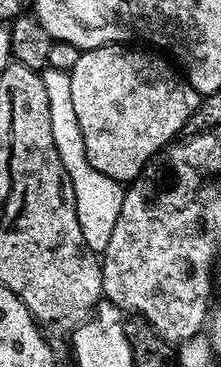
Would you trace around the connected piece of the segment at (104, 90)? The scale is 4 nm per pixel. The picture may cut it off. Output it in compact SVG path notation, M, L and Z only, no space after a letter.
M105 44L82 50L76 64L69 70L72 106L76 110L76 122L80 122L80 134L84 134L88 162L100 173L119 182L131 182L146 172L146 163L154 155L158 156L185 129L200 99L198 91L190 85L185 75L170 69L169 59L153 54L158 55L138 46Z

